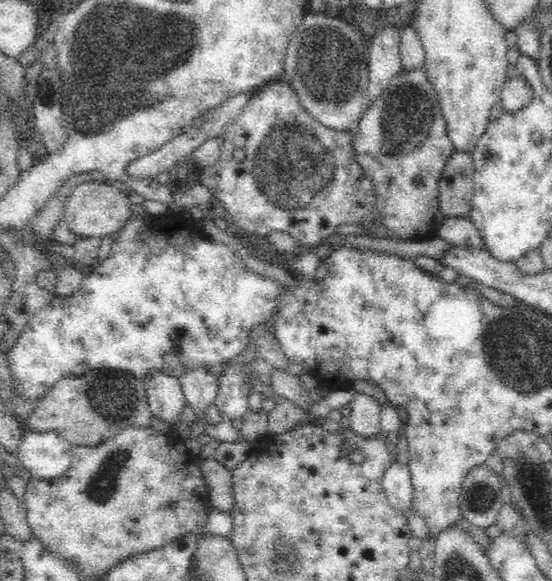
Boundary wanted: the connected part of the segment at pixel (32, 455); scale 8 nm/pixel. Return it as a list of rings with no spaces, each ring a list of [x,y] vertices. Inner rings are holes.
[[[26,429],[16,453],[34,477],[54,479],[70,467],[74,445],[60,433]]]

